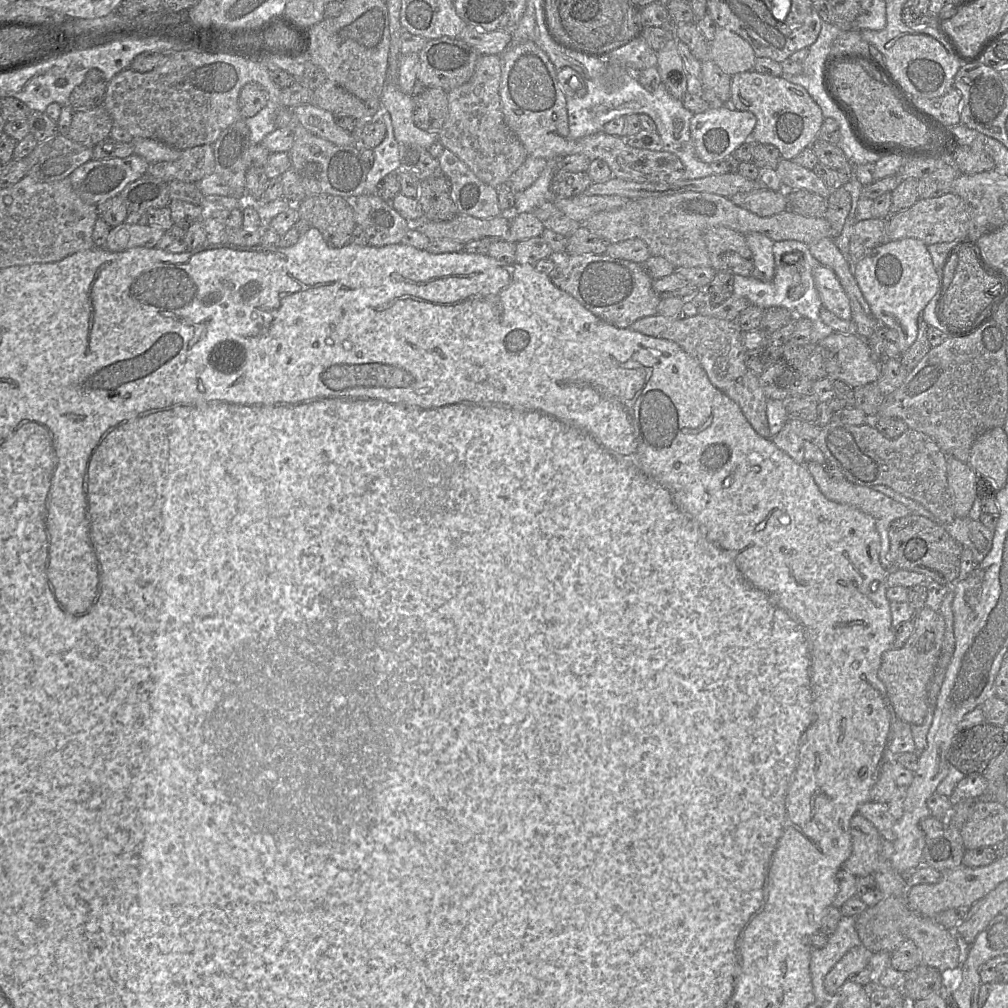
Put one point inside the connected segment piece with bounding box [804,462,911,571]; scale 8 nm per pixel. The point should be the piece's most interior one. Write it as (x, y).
(884, 510)

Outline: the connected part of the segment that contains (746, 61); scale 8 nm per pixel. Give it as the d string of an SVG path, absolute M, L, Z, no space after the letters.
M718 27L709 45L708 58L724 73L733 76L753 70L756 56L745 39L728 29Z

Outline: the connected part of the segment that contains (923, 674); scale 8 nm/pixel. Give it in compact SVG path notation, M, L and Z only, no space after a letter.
M923 607L916 612L914 631L900 649L890 649L882 655L878 677L887 689L896 716L908 724L921 725L929 713L928 690L934 669L942 651L945 621L940 612Z

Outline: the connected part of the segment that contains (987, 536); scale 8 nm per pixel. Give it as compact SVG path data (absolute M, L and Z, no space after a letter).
M969 517L958 518L951 524L940 524L963 549L969 549L977 564L981 563L992 547L994 531Z

